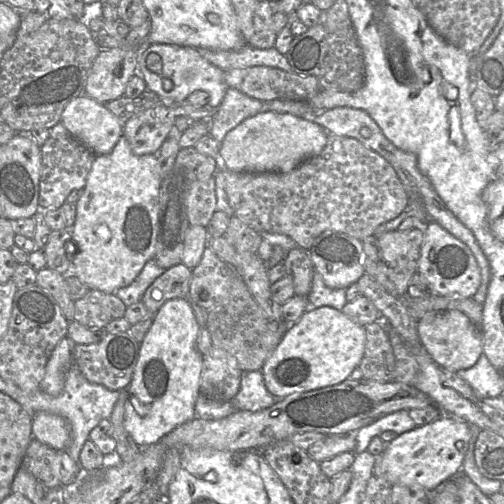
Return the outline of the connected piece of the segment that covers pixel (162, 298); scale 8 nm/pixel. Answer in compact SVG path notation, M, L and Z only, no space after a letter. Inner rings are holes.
M179 263L166 269L145 291L141 302L154 315L168 300L188 296L192 270Z

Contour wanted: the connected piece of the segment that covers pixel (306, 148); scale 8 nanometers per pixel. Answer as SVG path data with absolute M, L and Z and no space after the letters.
M273 111L260 112L243 120L230 130L220 144L222 167L236 172L288 173L303 161L321 153L328 132L319 124L304 118Z

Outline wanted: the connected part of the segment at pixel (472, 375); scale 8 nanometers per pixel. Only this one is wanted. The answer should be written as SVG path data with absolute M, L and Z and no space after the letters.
M483 353L474 366L465 370L459 370L456 374L460 379L467 382L481 398L502 396L502 373L492 366Z

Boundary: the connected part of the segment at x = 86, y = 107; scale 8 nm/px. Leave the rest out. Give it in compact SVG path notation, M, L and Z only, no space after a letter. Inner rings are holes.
M84 93L65 106L61 122L96 155L110 153L124 130L124 124L105 104Z

